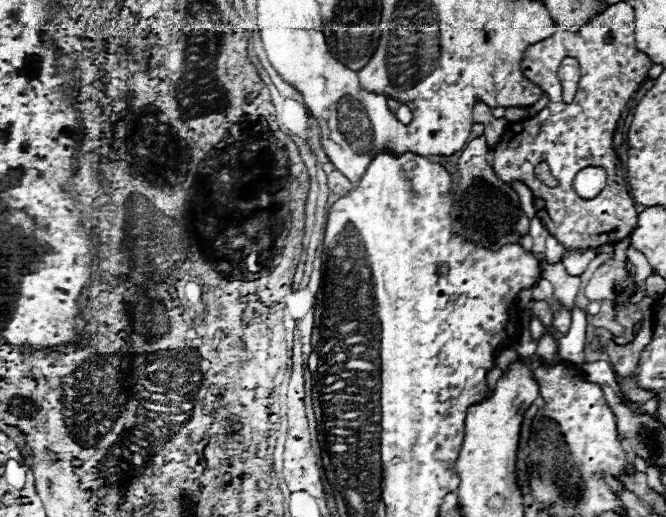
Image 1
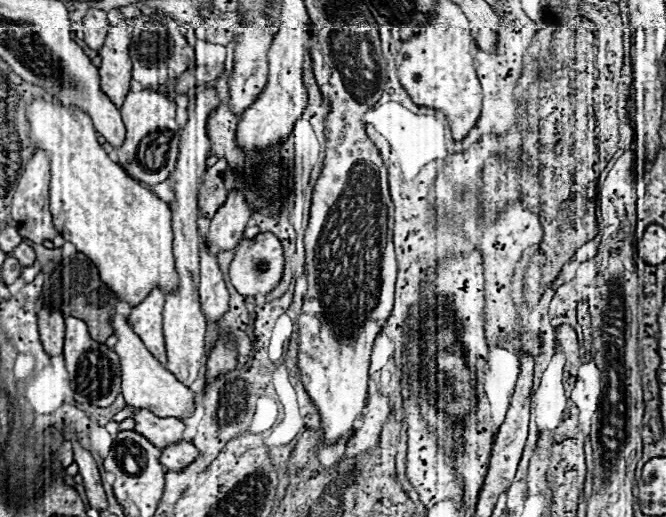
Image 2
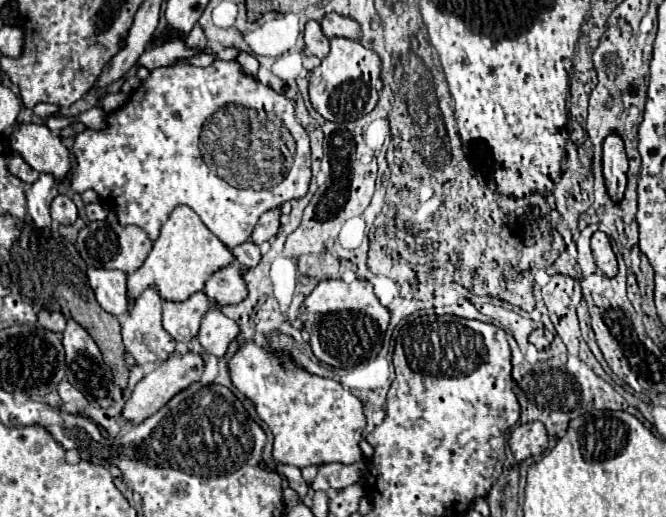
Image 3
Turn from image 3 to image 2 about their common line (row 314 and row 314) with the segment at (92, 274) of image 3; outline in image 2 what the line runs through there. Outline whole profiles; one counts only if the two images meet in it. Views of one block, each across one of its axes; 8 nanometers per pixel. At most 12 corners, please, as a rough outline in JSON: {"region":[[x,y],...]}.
{"region":[[112,316],[122,396],[134,408],[186,420],[194,392]]}

